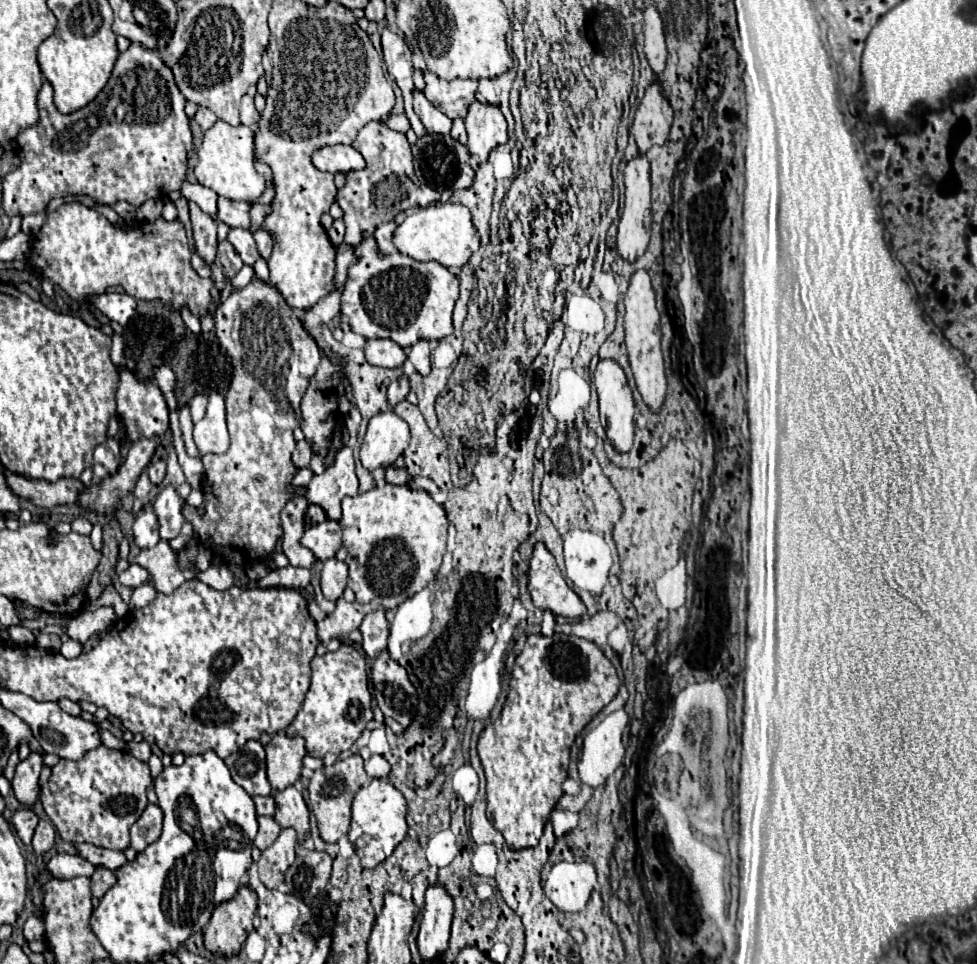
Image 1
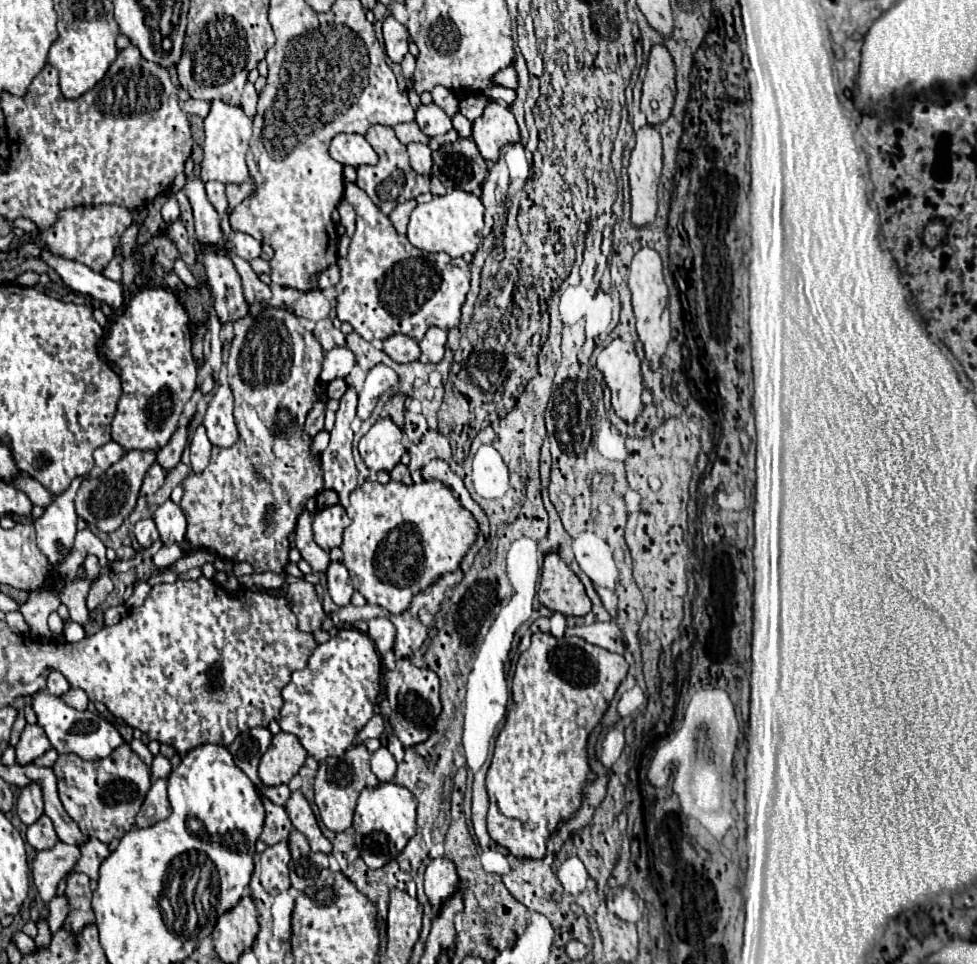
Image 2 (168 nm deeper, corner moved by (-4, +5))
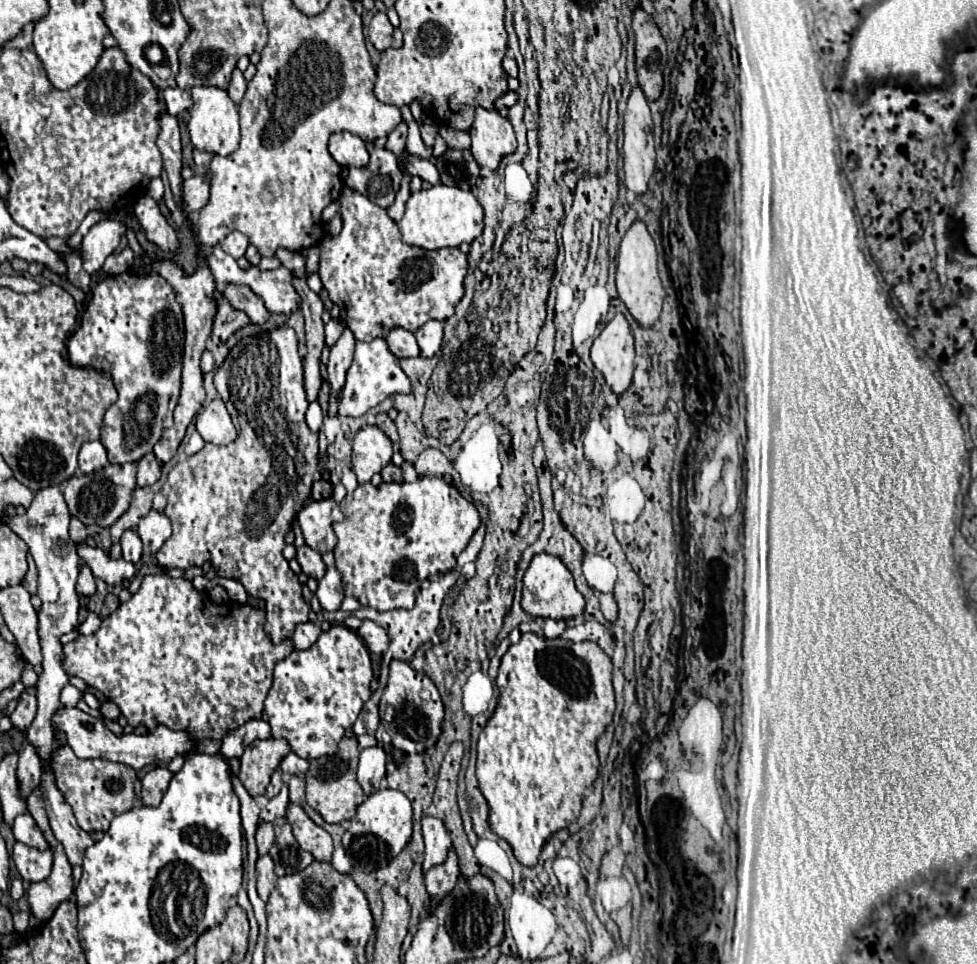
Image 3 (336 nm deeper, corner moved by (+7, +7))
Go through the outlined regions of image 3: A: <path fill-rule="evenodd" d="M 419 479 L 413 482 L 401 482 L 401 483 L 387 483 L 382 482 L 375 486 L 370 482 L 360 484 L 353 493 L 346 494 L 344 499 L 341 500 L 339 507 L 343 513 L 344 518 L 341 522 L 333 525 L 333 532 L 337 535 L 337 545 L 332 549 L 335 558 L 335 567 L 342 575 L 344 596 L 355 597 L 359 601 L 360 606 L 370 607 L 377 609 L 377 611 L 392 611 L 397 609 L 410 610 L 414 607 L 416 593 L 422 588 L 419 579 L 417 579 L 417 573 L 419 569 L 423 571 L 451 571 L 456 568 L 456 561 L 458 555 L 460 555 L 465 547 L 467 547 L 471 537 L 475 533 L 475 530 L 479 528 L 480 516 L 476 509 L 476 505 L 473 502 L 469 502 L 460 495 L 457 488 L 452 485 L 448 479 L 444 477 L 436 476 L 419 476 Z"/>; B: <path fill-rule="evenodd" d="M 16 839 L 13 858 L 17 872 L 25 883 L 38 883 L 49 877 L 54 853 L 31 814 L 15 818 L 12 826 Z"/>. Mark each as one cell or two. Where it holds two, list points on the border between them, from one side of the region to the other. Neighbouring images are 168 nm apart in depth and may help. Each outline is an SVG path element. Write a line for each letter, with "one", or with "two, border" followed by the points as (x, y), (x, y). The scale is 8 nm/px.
A: one
B: two, border (17, 842), (23, 842), (40, 850), (50, 848)

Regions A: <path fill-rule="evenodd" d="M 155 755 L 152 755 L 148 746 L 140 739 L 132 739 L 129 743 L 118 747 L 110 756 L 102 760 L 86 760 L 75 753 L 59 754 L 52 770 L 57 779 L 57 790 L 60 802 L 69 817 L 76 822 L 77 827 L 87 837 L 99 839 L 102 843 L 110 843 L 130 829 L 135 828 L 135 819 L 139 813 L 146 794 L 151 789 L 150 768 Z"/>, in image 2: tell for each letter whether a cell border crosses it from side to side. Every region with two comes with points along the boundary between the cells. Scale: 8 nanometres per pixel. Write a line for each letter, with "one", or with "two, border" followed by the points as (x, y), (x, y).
A: two, border (129, 744), (138, 757), (149, 769)

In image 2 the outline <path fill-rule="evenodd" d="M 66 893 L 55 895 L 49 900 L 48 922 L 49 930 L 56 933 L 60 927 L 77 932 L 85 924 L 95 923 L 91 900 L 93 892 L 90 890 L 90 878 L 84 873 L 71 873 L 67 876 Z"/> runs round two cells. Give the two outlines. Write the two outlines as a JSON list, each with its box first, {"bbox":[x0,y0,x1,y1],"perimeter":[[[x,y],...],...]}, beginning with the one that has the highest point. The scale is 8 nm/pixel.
[{"bbox":[63,873,95,932],"perimeter":[[[71,873],[67,876],[66,898],[69,902],[69,913],[64,920],[63,927],[77,932],[85,924],[95,923],[91,900],[93,892],[90,890],[90,878],[84,873]]]},{"bbox":[46,894,69,934],"perimeter":[[[66,894],[55,895],[46,905],[48,908],[48,918],[46,918],[46,921],[48,922],[50,932],[54,934],[63,926],[64,920],[68,916],[69,902]]]}]

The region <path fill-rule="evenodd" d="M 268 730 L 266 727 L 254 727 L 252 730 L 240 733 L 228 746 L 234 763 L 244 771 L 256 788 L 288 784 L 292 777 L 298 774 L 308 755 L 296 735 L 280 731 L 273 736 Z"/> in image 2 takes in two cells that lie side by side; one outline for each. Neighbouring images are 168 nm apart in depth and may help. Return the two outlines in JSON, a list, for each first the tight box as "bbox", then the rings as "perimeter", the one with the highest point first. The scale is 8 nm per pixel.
[{"bbox":[228,727,273,788],"perimeter":[[[254,727],[252,730],[240,733],[228,746],[234,763],[241,771],[244,771],[256,788],[263,787],[258,776],[258,764],[273,739],[272,733],[268,730],[266,727]]]},{"bbox":[258,731,307,787],"perimeter":[[[280,731],[261,756],[258,764],[260,782],[266,787],[288,784],[304,765],[307,755],[296,735]]]}]

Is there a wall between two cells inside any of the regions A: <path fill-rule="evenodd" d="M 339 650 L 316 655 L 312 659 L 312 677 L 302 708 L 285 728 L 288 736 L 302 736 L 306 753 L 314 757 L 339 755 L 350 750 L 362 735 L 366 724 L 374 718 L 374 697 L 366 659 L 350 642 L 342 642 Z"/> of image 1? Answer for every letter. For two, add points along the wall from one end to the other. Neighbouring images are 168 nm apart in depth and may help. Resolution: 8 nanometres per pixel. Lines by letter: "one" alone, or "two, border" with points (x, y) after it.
A: one

